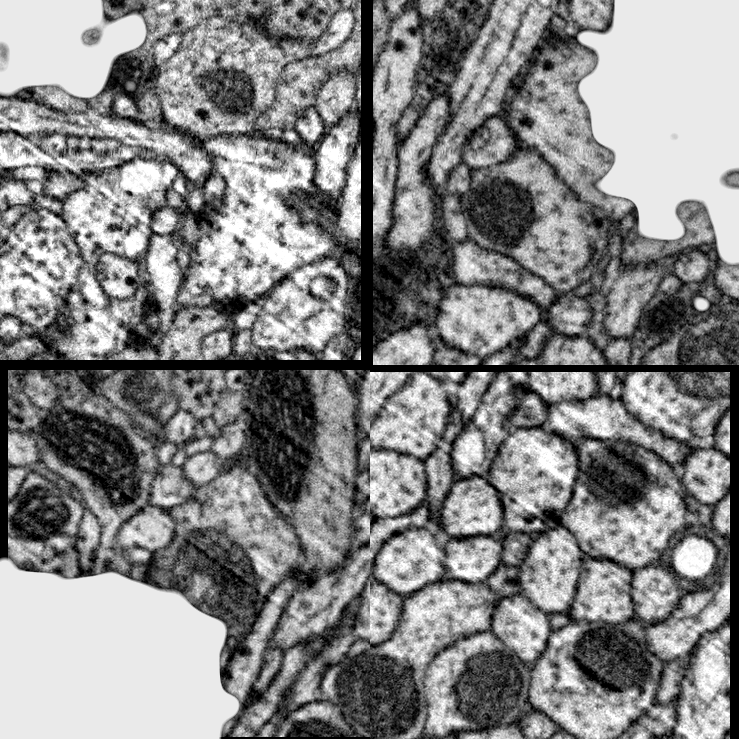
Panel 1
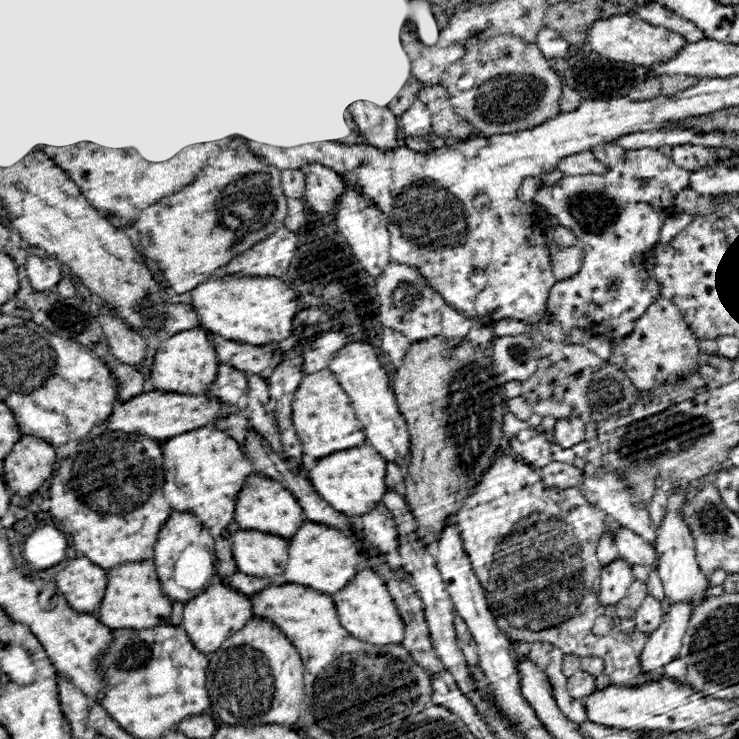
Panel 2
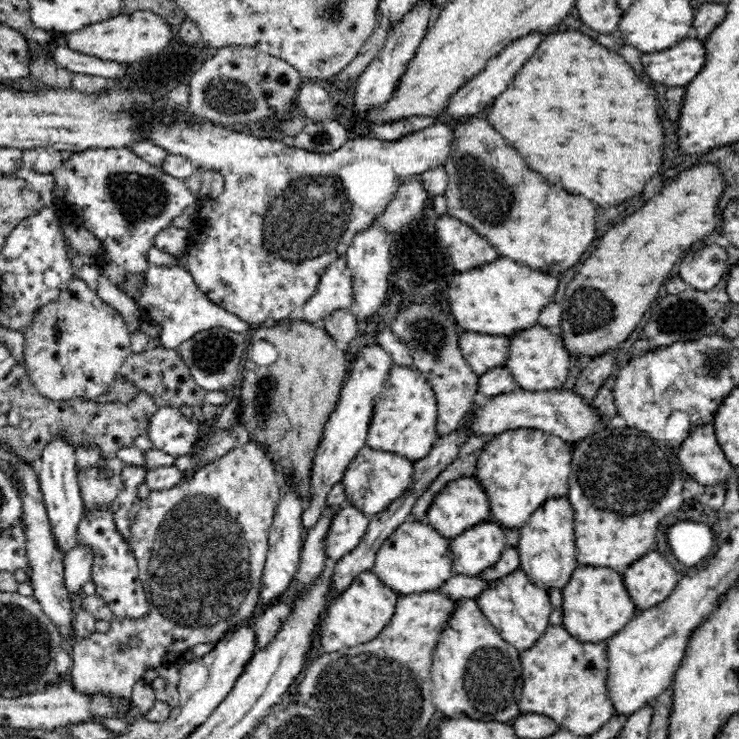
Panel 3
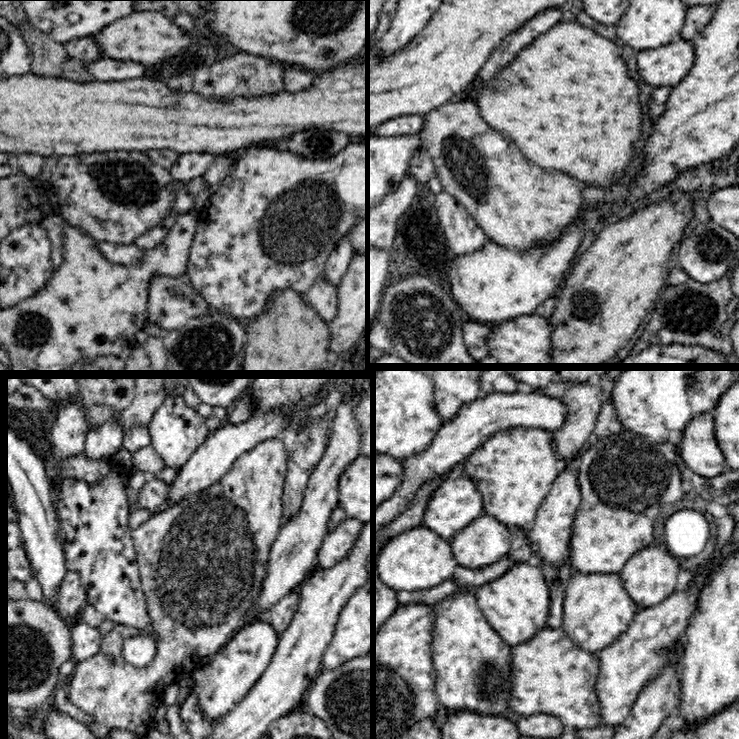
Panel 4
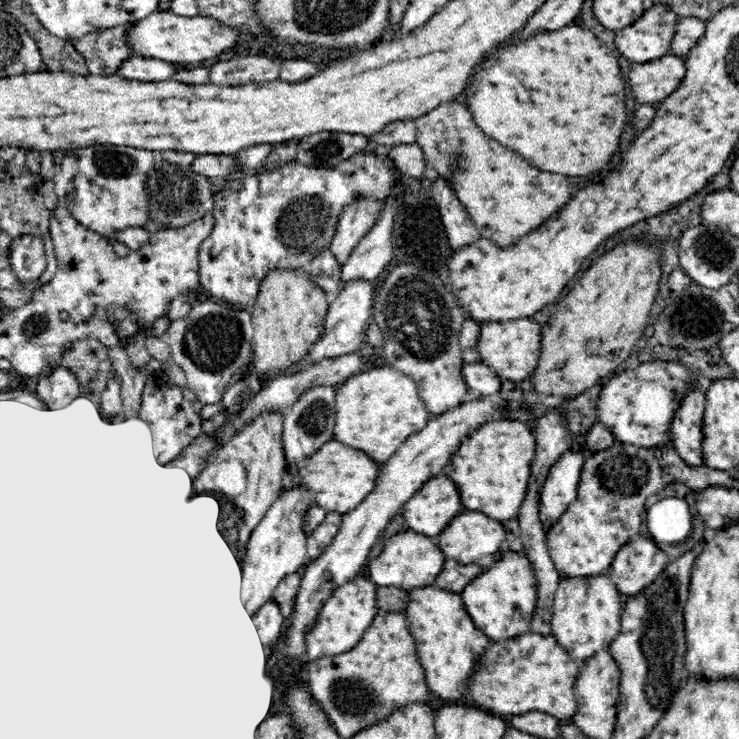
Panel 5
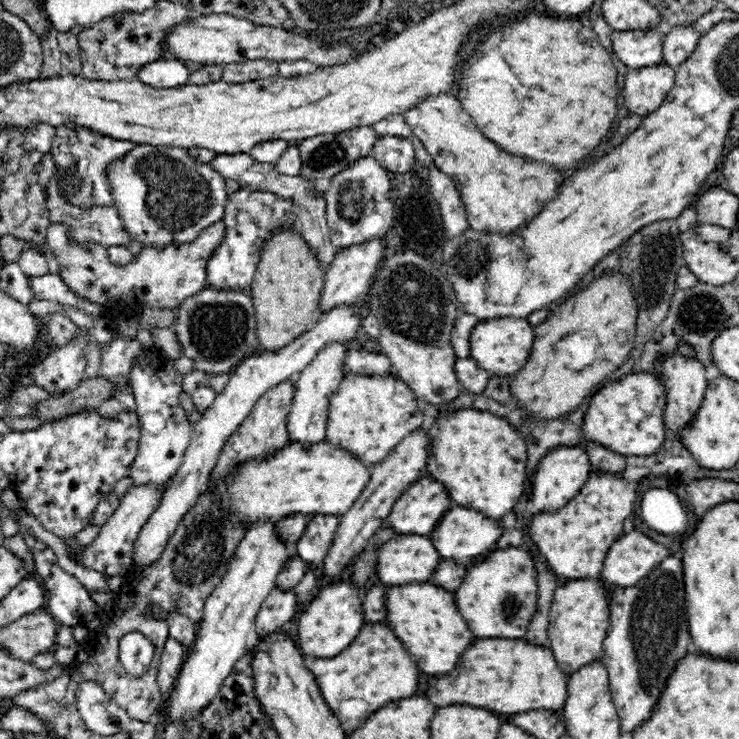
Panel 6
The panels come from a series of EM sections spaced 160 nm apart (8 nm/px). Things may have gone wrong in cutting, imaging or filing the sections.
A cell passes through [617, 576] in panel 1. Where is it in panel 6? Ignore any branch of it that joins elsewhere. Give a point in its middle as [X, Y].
[579, 616]

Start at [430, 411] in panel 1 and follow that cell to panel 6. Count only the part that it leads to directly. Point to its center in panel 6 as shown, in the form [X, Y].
[368, 415]

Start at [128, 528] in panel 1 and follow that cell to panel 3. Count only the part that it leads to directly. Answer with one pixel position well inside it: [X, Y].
[78, 560]

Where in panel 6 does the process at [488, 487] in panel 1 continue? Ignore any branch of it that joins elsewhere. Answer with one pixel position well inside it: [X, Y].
[417, 512]

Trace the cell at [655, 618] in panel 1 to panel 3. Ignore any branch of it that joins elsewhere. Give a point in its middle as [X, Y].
[650, 581]

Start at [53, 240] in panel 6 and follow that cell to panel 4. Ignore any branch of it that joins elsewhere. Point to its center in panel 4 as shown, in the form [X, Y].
[92, 308]

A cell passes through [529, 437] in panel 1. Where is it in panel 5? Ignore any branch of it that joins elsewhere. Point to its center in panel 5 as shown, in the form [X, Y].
[492, 465]

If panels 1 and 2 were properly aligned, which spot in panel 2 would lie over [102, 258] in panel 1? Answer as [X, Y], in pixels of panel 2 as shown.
[627, 268]

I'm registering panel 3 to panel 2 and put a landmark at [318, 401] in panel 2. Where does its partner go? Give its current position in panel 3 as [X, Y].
[420, 401]

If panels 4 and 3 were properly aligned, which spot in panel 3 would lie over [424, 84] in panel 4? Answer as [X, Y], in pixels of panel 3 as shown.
[425, 91]

